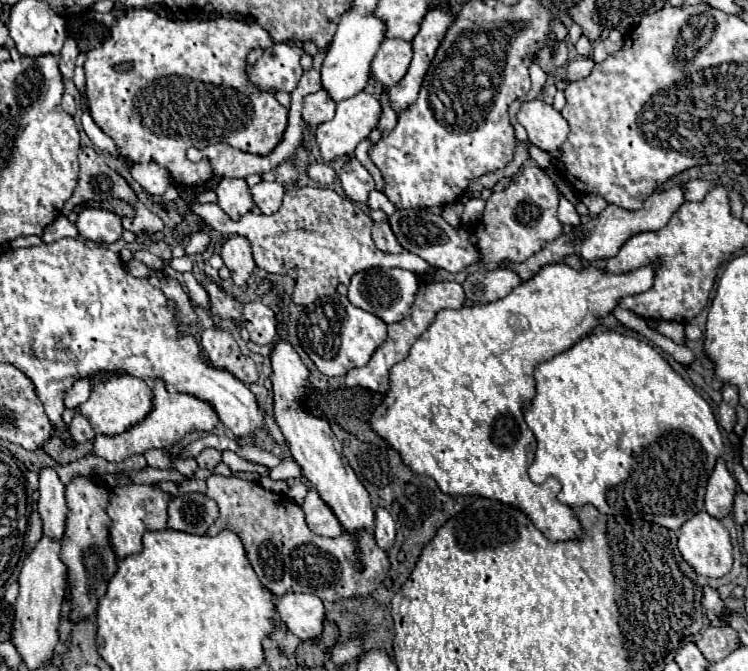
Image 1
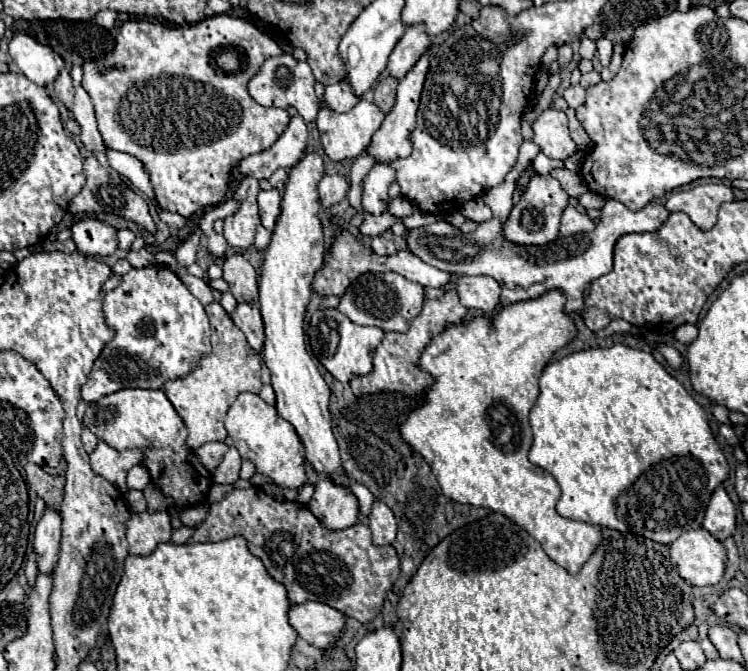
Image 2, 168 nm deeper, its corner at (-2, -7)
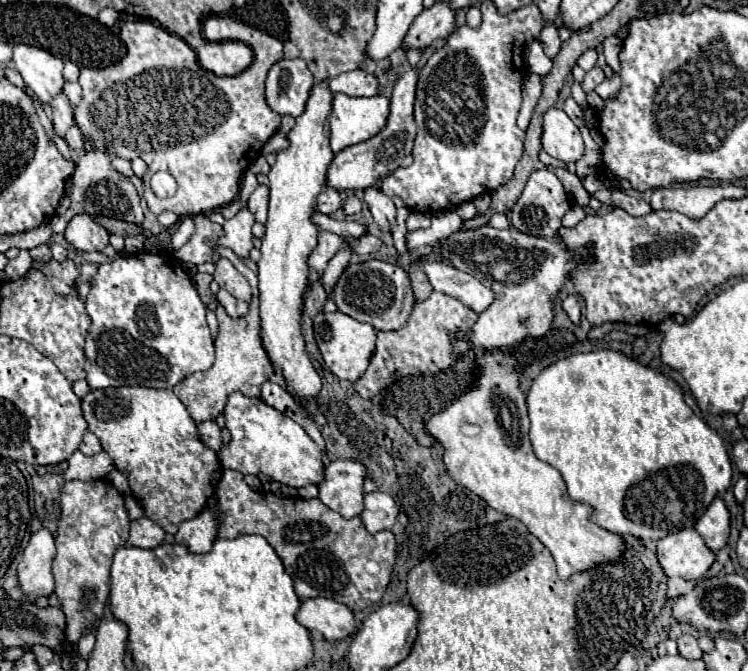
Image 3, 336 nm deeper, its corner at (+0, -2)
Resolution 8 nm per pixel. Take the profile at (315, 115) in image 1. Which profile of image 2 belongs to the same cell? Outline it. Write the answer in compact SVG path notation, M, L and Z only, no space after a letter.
M341 80L333 86L327 86L325 88L325 96L323 96L323 102L325 106L333 108L335 112L347 112L351 110L361 98L351 90L351 84L347 80Z

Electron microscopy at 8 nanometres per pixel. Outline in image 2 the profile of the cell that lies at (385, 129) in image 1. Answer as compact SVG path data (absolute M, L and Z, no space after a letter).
M375 164L371 168L363 186L363 208L369 214L379 216L387 212L389 186L393 180L395 180L395 170L391 170L389 164Z

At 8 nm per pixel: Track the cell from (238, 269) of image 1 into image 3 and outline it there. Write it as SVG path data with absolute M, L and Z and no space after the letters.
M219 259L217 261L217 269L213 273L213 279L219 283L219 287L227 289L233 297L243 299L243 301L251 301L253 293L251 293L251 285L247 283L247 279L233 267L233 263L229 259Z

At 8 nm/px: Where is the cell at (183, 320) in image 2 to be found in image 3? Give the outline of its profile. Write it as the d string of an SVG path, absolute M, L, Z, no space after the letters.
M137 253L121 257L113 263L99 265L99 273L93 279L93 287L85 299L87 313L91 317L91 329L85 345L85 373L91 389L107 389L121 385L143 385L169 389L189 377L191 373L205 371L213 365L213 337L205 321L205 305L177 259Z

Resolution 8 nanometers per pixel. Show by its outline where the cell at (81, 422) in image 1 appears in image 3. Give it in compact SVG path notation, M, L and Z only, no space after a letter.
M87 431L87 433L83 435L83 441L81 441L81 445L79 445L79 451L85 453L85 455L99 453L99 451L101 451L101 443L99 443L99 439L97 439L91 431Z

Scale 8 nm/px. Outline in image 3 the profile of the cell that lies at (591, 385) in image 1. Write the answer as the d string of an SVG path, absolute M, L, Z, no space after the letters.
M601 349L601 351L589 351L589 353L575 353L567 359L555 361L553 365L545 367L537 379L533 381L531 389L527 391L527 407L529 407L529 419L531 419L531 445L535 455L541 461L547 461L551 467L555 467L567 485L567 493L571 497L571 501L575 503L587 503L593 507L593 523L597 523L599 527L617 533L617 535L635 535L639 539L651 539L651 541L659 541L669 533L681 531L681 529L691 529L697 519L705 513L705 509L709 507L709 503L713 501L713 497L721 495L729 485L731 485L731 461L727 455L727 449L723 445L723 439L711 429L707 427L695 413L693 409L685 403L681 387L677 385L675 379L663 375L659 369L653 367L645 367L639 361L627 357L623 351L613 351L613 349Z

